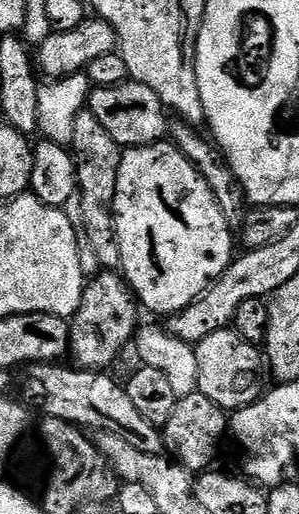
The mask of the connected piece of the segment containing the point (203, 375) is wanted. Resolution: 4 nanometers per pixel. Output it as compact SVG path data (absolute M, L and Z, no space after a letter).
M231 327L217 329L217 333L209 333L209 337L205 337L205 341L194 344L194 348L197 353L197 385L199 386L199 391L205 393L205 397L209 397L209 401L215 402L216 405L221 405L223 411L228 413L239 411L251 403L256 403L264 394L264 352L256 344L245 341L245 337L241 337Z

